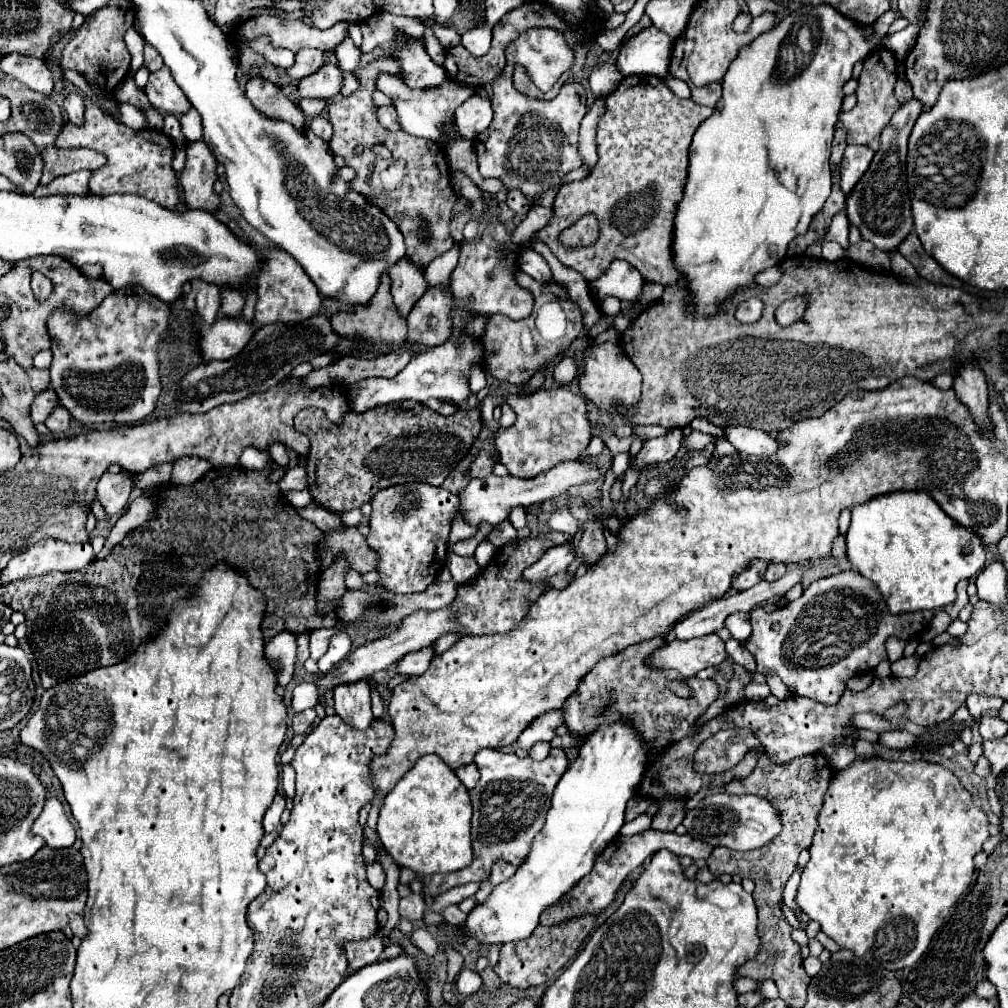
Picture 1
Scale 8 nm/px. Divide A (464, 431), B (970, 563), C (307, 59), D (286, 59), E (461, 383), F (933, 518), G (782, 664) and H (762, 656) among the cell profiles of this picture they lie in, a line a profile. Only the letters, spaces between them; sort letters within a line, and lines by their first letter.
A
B F
C
D
E
G H

